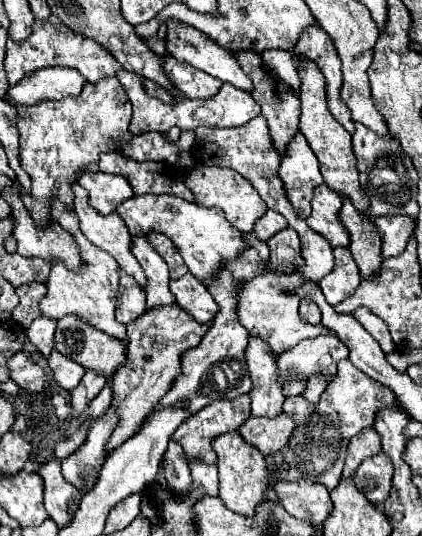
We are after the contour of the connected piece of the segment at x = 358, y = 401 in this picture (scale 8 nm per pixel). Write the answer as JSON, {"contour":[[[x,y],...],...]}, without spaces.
{"contour":[[[349,359],[339,363],[337,377],[321,395],[319,405],[311,405],[303,397],[287,397],[283,411],[295,419],[297,427],[293,431],[289,445],[281,449],[281,457],[289,463],[285,479],[297,481],[299,477],[303,477],[313,483],[323,483],[327,489],[335,489],[341,479],[349,439],[357,435],[361,429],[373,427],[375,411],[385,405],[391,405],[393,401],[395,395],[391,393],[391,389],[359,373],[359,369],[355,369],[355,365],[351,365]]]}

